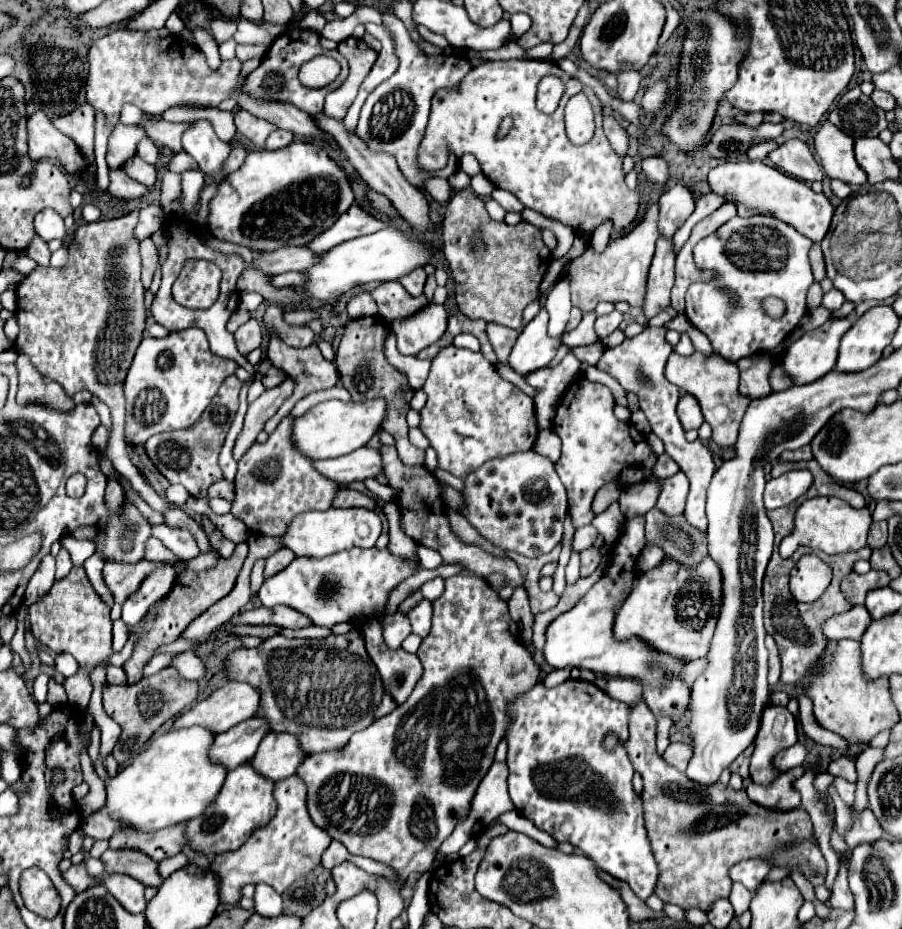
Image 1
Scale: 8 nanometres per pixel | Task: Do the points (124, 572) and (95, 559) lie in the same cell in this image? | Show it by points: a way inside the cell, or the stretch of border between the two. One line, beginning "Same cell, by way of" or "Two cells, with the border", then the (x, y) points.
Two cells, with the border (103, 569), (105, 559)

